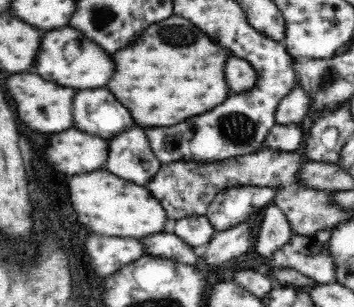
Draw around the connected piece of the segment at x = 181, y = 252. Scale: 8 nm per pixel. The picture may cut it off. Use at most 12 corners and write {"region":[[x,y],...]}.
{"region":[[175,234],[141,238],[143,254],[199,266],[199,250]]}

